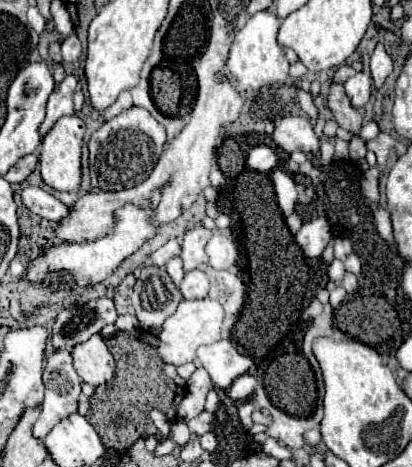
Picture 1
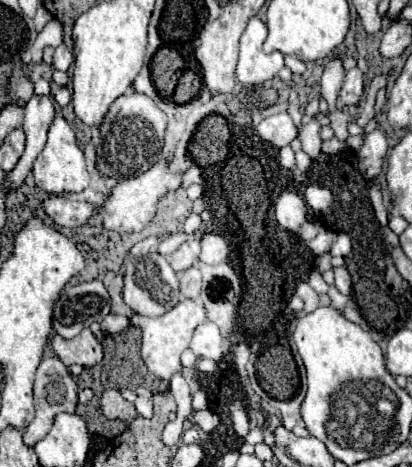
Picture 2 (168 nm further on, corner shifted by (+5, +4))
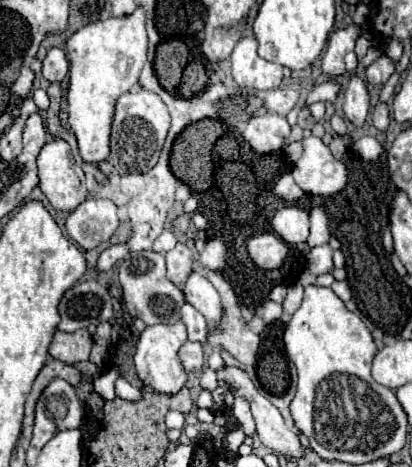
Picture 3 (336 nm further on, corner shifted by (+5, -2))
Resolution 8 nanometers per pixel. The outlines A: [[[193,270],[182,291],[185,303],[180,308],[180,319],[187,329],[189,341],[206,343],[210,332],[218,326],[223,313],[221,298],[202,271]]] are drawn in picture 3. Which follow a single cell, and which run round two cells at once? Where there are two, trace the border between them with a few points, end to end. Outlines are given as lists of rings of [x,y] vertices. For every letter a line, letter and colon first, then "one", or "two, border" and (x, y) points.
A: two, border (185, 302), (187, 301), (203, 316), (207, 335)

